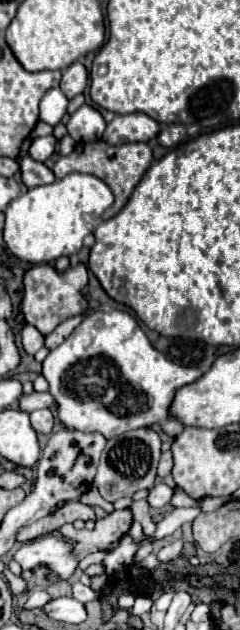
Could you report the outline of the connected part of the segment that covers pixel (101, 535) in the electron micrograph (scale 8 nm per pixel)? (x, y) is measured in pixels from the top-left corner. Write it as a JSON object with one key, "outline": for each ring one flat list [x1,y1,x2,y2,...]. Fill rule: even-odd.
{"outline":[[114,510,112,514,108,514,102,520,96,520,96,528,94,530,74,530,70,526,70,532,74,532,72,542,74,542,74,552,78,552,78,556,86,556,90,552,96,552,100,548,110,546,112,542,120,540,128,528,132,524,132,514,130,510]]}

